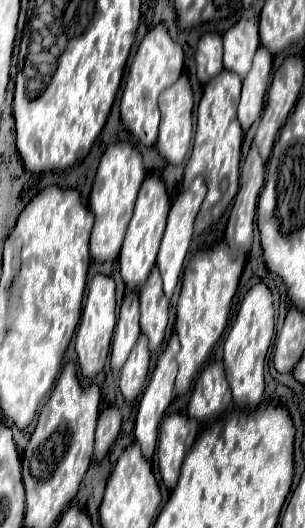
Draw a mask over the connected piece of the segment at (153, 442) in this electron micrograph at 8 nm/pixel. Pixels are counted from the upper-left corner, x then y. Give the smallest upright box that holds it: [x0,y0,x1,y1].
[135,334,179,460]

